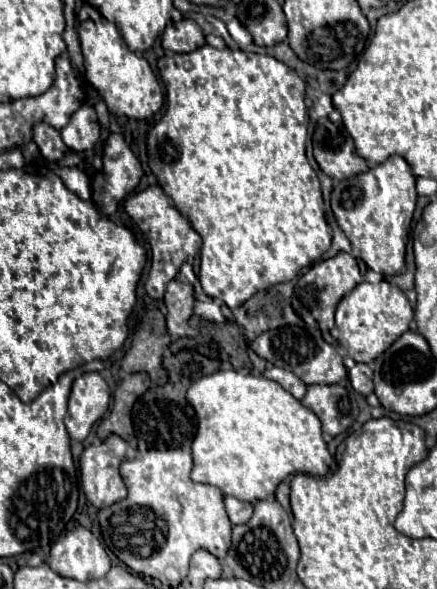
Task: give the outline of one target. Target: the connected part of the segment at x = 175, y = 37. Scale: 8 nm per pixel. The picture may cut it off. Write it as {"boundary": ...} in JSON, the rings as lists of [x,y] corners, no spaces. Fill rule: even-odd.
{"boundary":[[[181,19],[179,23],[171,23],[165,27],[161,45],[163,45],[163,49],[175,51],[175,53],[189,53],[189,51],[203,47],[205,37],[195,21]]]}

